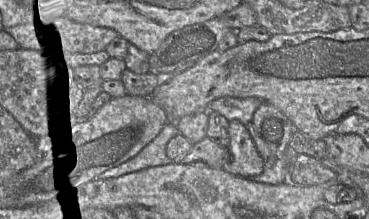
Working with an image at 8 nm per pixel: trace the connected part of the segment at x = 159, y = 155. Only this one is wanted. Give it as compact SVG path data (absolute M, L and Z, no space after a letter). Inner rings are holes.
M167 123L160 133L146 145L136 156L99 176L99 179L111 179L141 171L151 167L164 166L172 163L166 155L168 142L178 134L176 125Z

